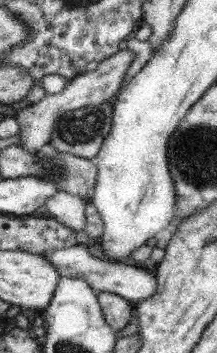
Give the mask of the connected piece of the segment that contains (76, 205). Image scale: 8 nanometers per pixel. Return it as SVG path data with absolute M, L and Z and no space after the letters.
M59 191L51 199L47 199L43 207L50 218L75 231L83 241L86 241L86 236L84 236L85 225L87 225L85 224L85 210L88 203L87 199Z

